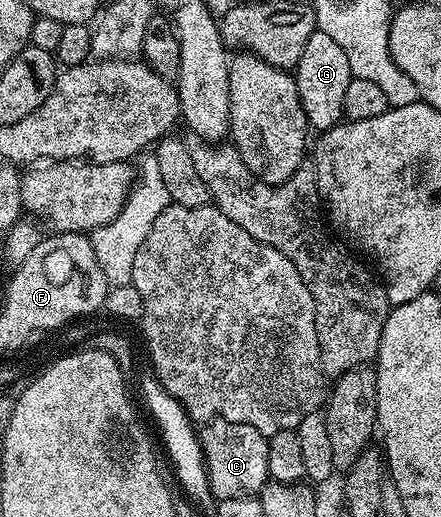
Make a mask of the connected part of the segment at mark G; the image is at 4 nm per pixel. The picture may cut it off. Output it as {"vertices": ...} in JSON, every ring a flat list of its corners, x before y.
{"vertices":[[318,31,309,35,309,43,305,43,305,51,293,70,293,76,297,83,301,107,305,111,305,119,312,130,332,129,344,120,345,91,352,76,349,59,345,59,345,51,341,51,334,39,329,39,329,35]]}

